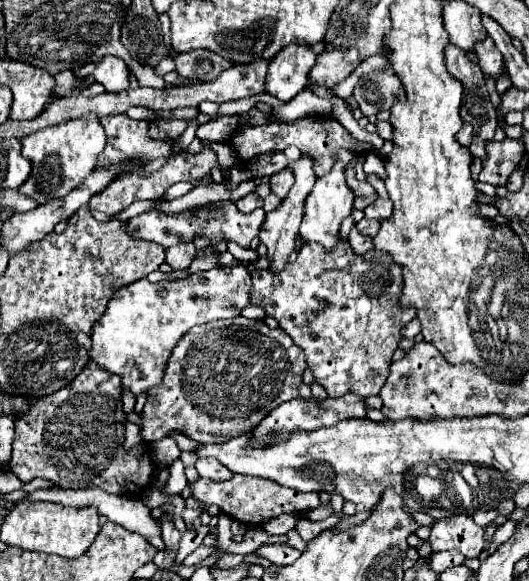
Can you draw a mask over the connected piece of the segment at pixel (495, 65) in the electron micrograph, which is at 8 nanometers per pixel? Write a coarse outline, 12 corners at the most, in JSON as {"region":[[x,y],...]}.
{"region":[[487,37],[475,45],[485,77],[497,81],[503,75],[503,57]]}

